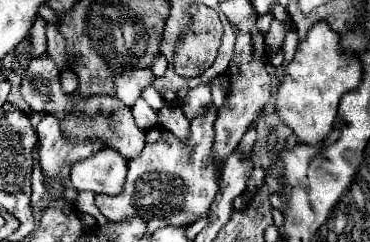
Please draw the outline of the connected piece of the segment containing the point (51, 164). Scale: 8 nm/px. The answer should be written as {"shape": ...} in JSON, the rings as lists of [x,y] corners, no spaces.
{"shape":[[[45,115],[41,119],[41,123],[37,125],[37,135],[41,141],[39,163],[45,181],[51,179],[63,181],[65,177],[69,177],[69,169],[75,161],[81,161],[103,149],[103,143],[97,139],[79,141],[79,143],[67,141],[59,131],[57,119],[53,119],[51,115]]]}

